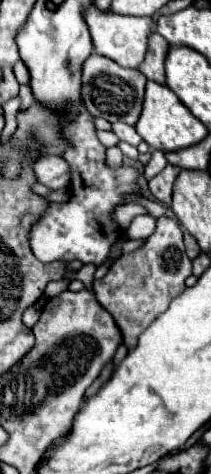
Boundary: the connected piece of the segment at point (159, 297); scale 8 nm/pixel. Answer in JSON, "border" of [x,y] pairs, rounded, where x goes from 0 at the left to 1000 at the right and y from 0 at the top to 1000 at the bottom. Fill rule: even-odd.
{"border":[[[744,460],[744,481],[725,498],[697,502],[697,515],[621,536],[583,536],[498,586],[441,595],[460,633],[545,671],[602,738],[640,734],[659,705],[877,612],[886,582],[905,582],[905,549],[877,536],[848,473],[810,460]]]}

